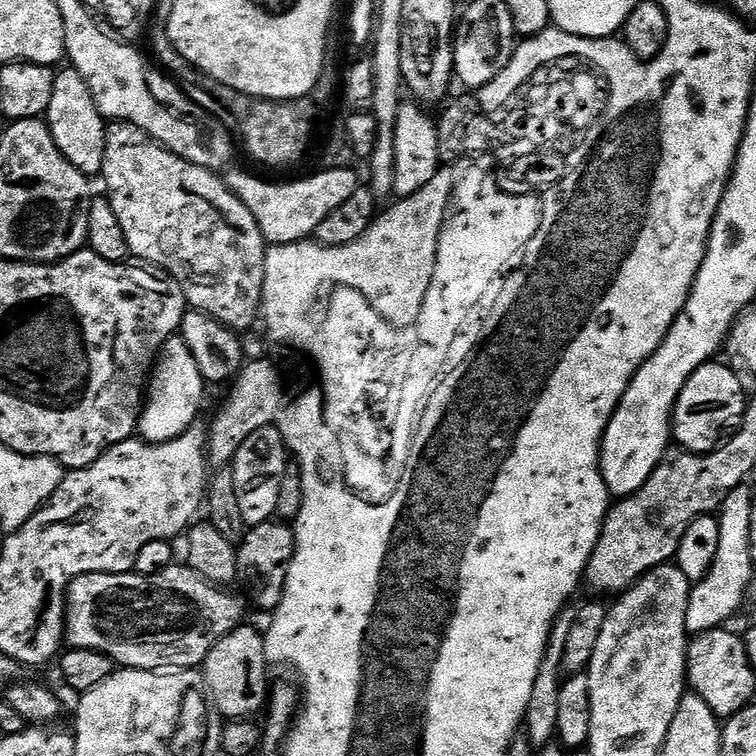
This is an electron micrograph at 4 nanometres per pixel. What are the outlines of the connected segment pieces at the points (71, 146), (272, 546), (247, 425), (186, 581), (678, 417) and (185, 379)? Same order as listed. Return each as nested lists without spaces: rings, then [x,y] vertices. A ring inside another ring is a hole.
[[[71,66],[61,67],[53,75],[50,100],[46,113],[46,123],[54,138],[54,146],[78,170],[89,178],[99,177],[104,170],[104,155],[106,154],[106,121],[100,115],[98,106],[94,106],[94,98],[90,94],[90,86]],[[61,70],[61,72],[59,72]]]
[[[291,523],[254,524],[245,531],[244,539],[239,541],[236,549],[238,558],[236,578],[239,587],[244,587],[243,595],[251,607],[253,604],[254,607],[261,608],[265,614],[275,612],[284,597],[286,574],[290,570],[290,562],[294,558],[295,549],[296,534]]]
[[[249,359],[241,368],[236,379],[231,381],[227,389],[228,398],[224,406],[217,412],[212,425],[207,425],[208,459],[213,465],[228,466],[236,458],[236,451],[254,434],[254,430],[273,427],[282,411],[280,404],[280,376],[276,368],[268,360]]]
[[[173,562],[166,570],[149,576],[139,576],[135,570],[130,572],[91,572],[90,574],[82,574],[68,583],[68,591],[66,593],[66,644],[68,648],[105,652],[120,668],[137,668],[147,672],[196,670],[203,665],[206,654],[210,654],[210,650],[216,643],[222,638],[226,638],[226,634],[230,634],[235,628],[239,628],[245,623],[245,597],[240,594],[231,596],[228,592],[231,591],[225,590],[221,585],[212,584],[206,578],[202,578],[202,574],[198,574],[195,570],[180,562]]]
[[[709,362],[694,370],[686,386],[682,386],[676,404],[672,407],[671,439],[675,443],[677,440],[680,443],[677,445],[683,451],[701,454],[712,452],[721,443],[725,433],[743,417],[746,407],[744,384],[736,377],[734,369],[727,368],[732,366],[716,363]]]
[[[180,335],[169,338],[164,348],[156,357],[156,363],[150,373],[146,385],[146,399],[140,413],[138,432],[149,444],[170,442],[182,435],[187,428],[197,423],[200,403],[204,400],[206,381],[198,370],[198,362],[194,362],[194,354],[190,354],[190,346]]]

